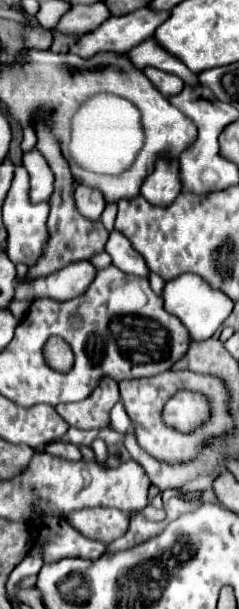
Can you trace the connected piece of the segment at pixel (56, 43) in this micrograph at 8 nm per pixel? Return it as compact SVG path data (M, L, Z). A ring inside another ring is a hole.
M54 33L54 41L50 45L50 51L54 53L68 53L70 45L74 45L74 41L78 41L80 35L62 35L62 33Z

